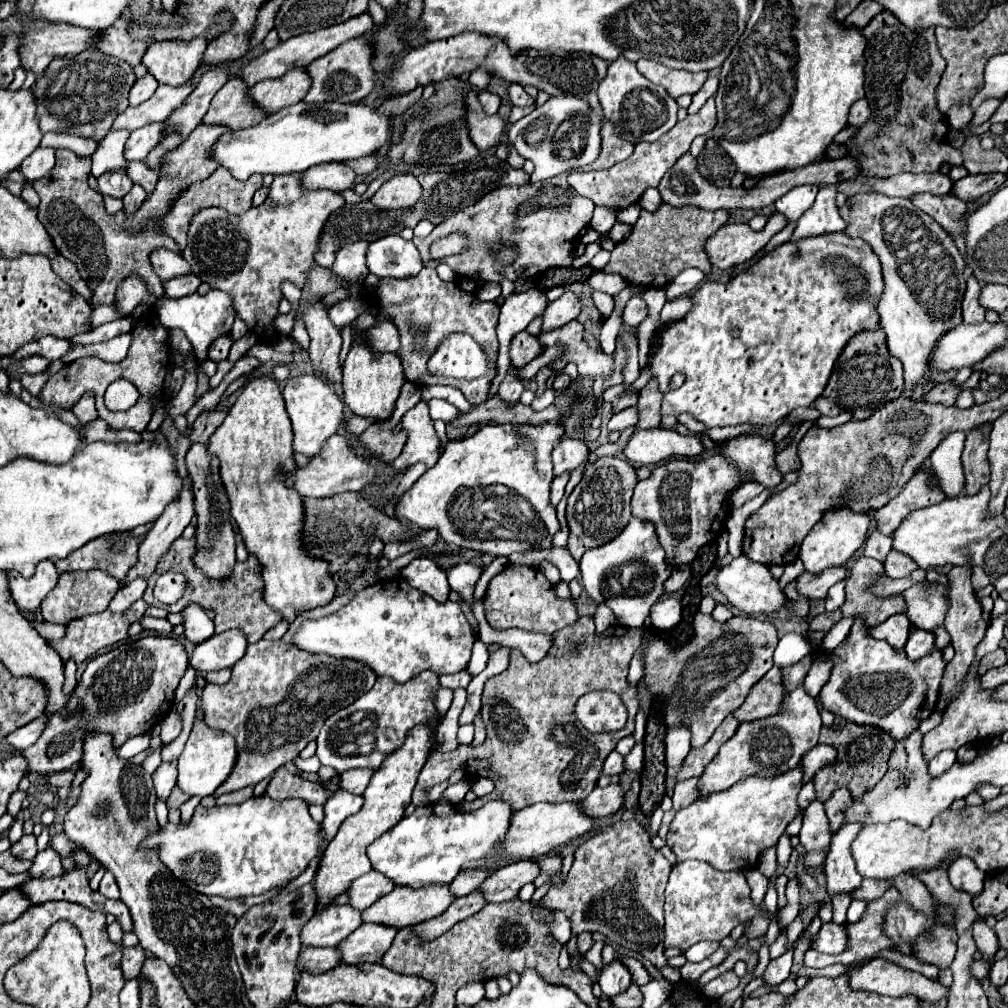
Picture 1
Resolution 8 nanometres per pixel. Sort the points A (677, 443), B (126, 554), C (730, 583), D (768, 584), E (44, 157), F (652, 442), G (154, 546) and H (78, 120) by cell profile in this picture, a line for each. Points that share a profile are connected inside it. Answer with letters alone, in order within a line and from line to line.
A F
B
C D
E
G
H

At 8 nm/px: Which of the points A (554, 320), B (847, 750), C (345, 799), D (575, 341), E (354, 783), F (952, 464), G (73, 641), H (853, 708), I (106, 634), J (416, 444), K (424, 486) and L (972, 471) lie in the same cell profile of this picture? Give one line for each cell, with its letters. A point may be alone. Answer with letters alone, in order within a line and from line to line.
A
B
C
D
E
F
G I
H
J
K
L

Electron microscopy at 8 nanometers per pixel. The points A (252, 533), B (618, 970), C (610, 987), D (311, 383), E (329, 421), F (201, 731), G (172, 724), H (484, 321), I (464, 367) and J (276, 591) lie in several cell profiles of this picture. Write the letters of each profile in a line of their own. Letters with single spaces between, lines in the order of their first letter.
A J
B C
D E
F
G
H
I

